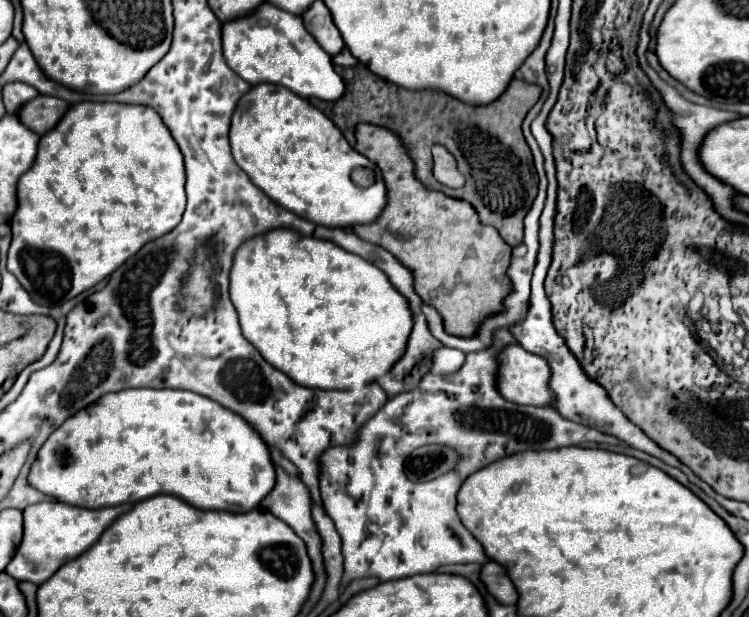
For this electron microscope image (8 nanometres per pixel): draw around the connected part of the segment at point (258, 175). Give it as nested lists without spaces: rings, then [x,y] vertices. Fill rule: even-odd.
[[[257,84],[257,88],[251,88],[247,94],[243,94],[231,116],[229,140],[235,162],[241,166],[243,172],[247,172],[247,176],[255,186],[259,186],[279,206],[299,216],[305,216],[315,224],[331,228],[367,224],[375,220],[385,208],[385,184],[377,166],[365,156],[357,154],[343,138],[339,128],[323,112],[319,112],[307,100],[301,100],[301,96],[293,96],[289,88],[273,88],[273,84]],[[357,168],[373,170],[375,182],[367,188],[357,186],[351,180],[351,172]]]

